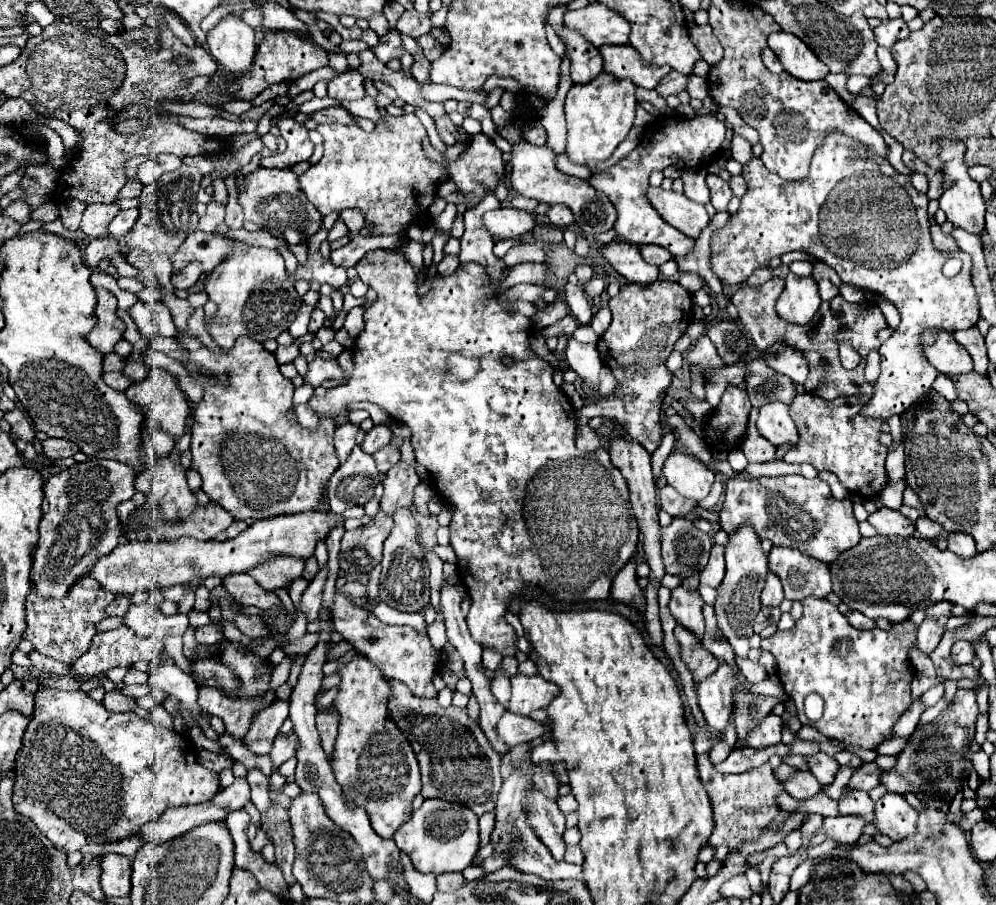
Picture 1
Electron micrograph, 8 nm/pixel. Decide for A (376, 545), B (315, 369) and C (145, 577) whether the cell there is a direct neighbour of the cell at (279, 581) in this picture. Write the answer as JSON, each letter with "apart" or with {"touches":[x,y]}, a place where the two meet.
{"A":"apart","B":"apart","C":{"touches":[276,555]}}

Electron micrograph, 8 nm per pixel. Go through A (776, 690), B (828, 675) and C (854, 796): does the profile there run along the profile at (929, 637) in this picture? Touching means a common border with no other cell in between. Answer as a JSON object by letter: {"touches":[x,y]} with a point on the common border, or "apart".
{"A":"apart","B":{"touches":[915,637]},"C":"apart"}

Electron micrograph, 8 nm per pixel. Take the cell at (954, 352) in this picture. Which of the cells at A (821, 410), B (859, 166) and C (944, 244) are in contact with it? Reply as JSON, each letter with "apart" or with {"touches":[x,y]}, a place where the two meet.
{"A":"apart","B":{"touches":[928,360]},"C":"apart"}

